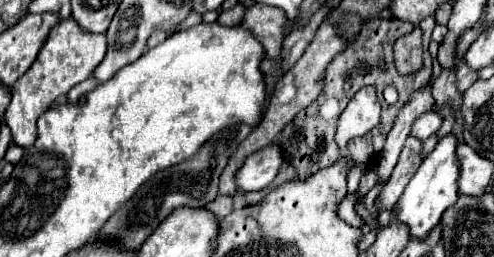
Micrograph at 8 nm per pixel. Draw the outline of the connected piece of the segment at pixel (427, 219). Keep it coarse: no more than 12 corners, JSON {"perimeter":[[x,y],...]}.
{"perimeter":[[458,135],[422,161],[398,201],[412,237],[458,199]]}

